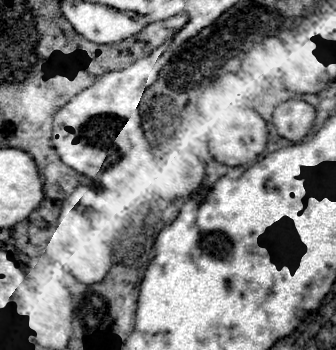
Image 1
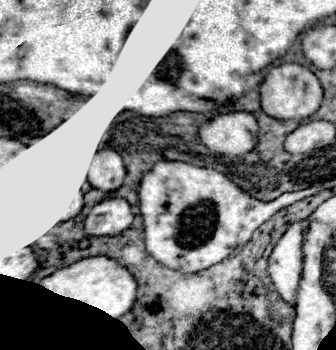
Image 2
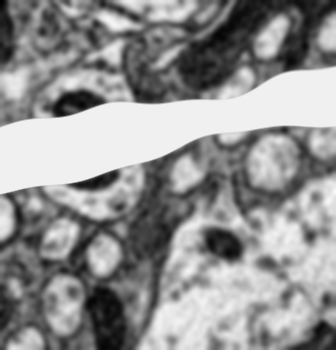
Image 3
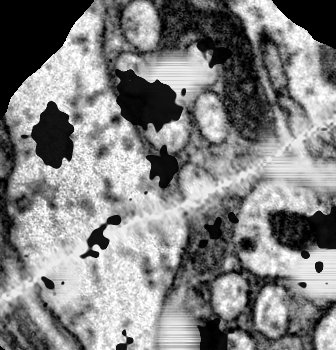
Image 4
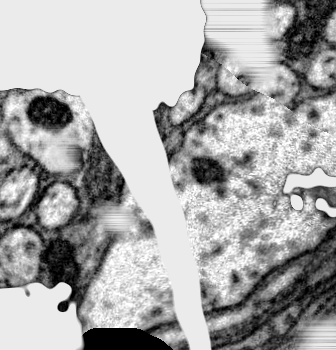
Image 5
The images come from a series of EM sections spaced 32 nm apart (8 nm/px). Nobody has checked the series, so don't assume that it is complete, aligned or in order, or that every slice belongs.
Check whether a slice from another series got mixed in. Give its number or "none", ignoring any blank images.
none

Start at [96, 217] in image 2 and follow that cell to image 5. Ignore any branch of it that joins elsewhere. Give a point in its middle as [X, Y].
[11, 198]

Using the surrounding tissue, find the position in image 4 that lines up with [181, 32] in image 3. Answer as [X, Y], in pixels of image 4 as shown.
[284, 101]

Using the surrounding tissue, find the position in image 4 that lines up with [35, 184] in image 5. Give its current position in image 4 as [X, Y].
[262, 294]

